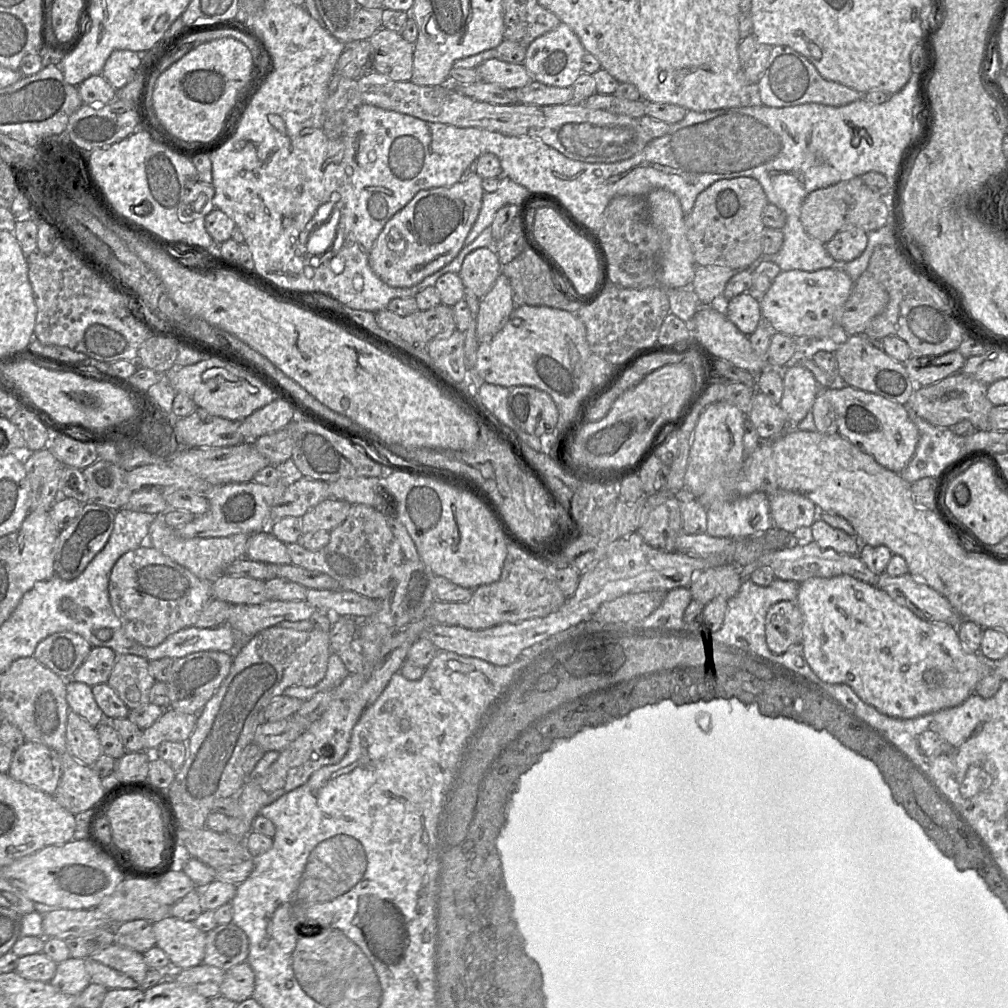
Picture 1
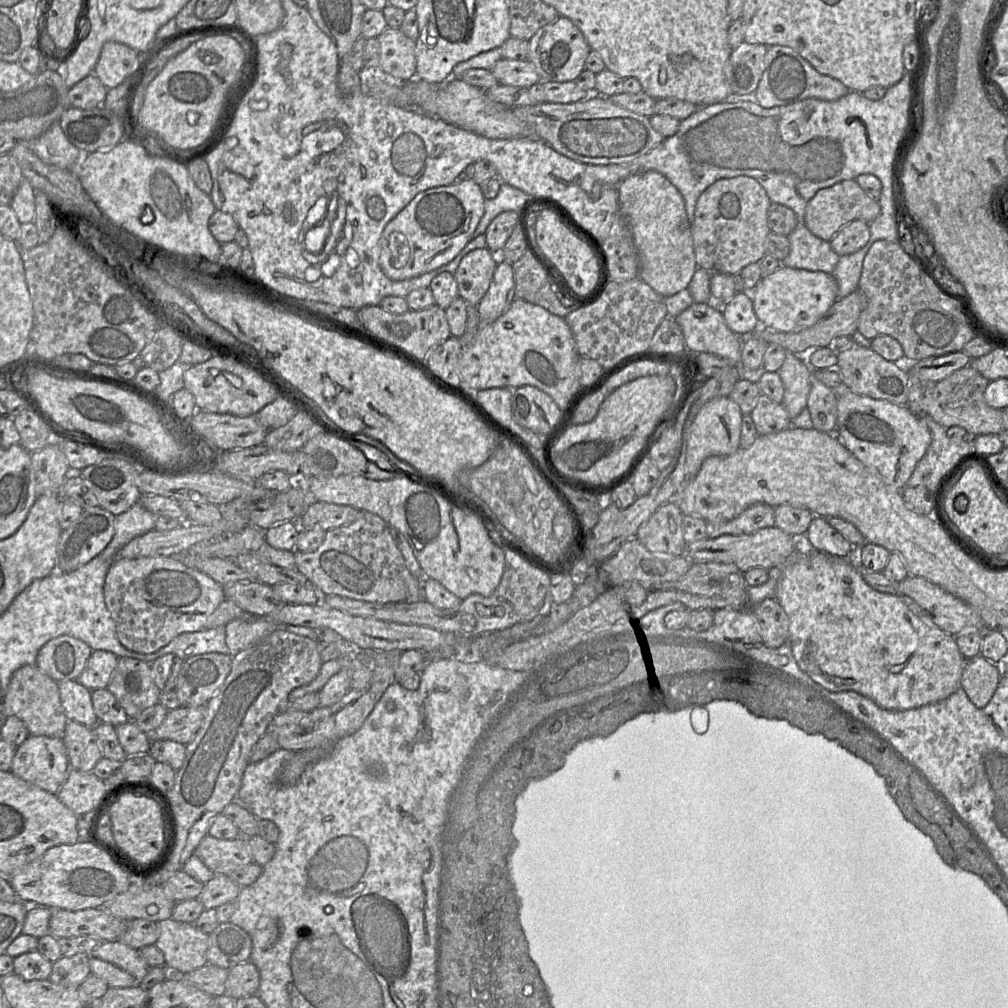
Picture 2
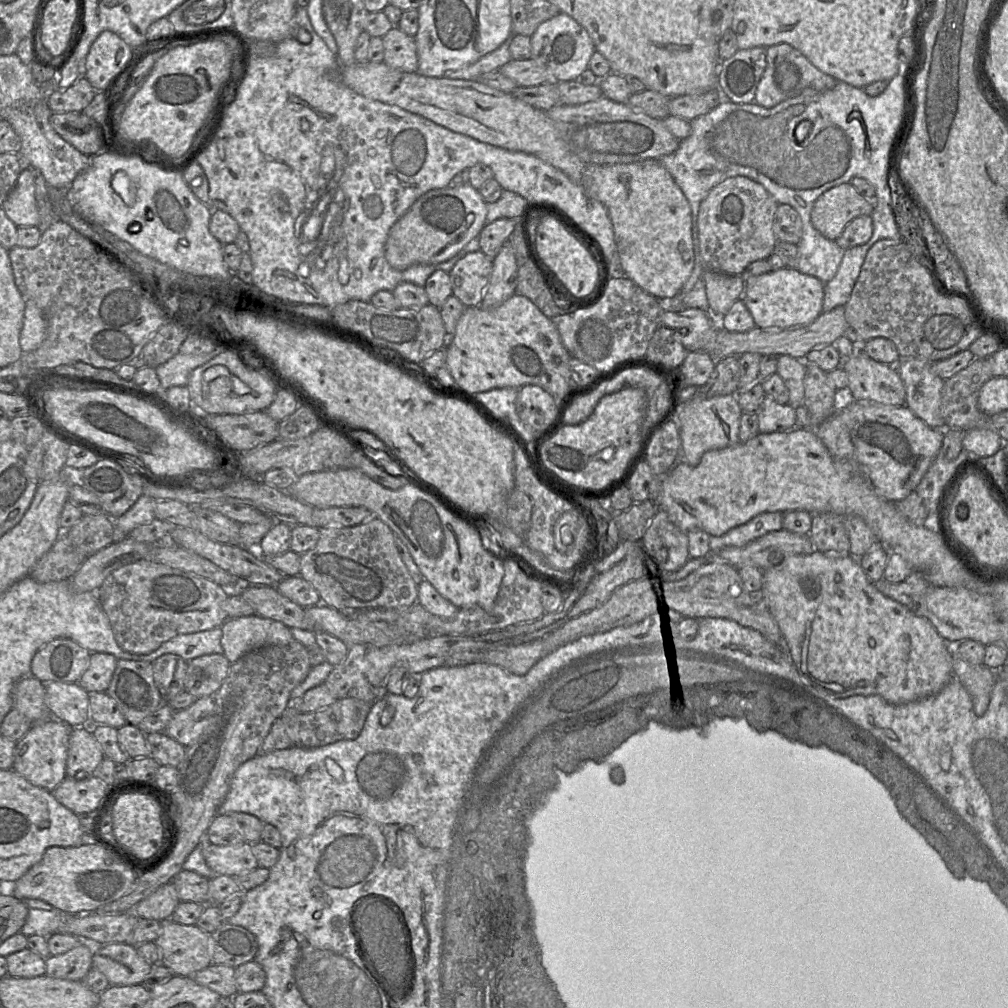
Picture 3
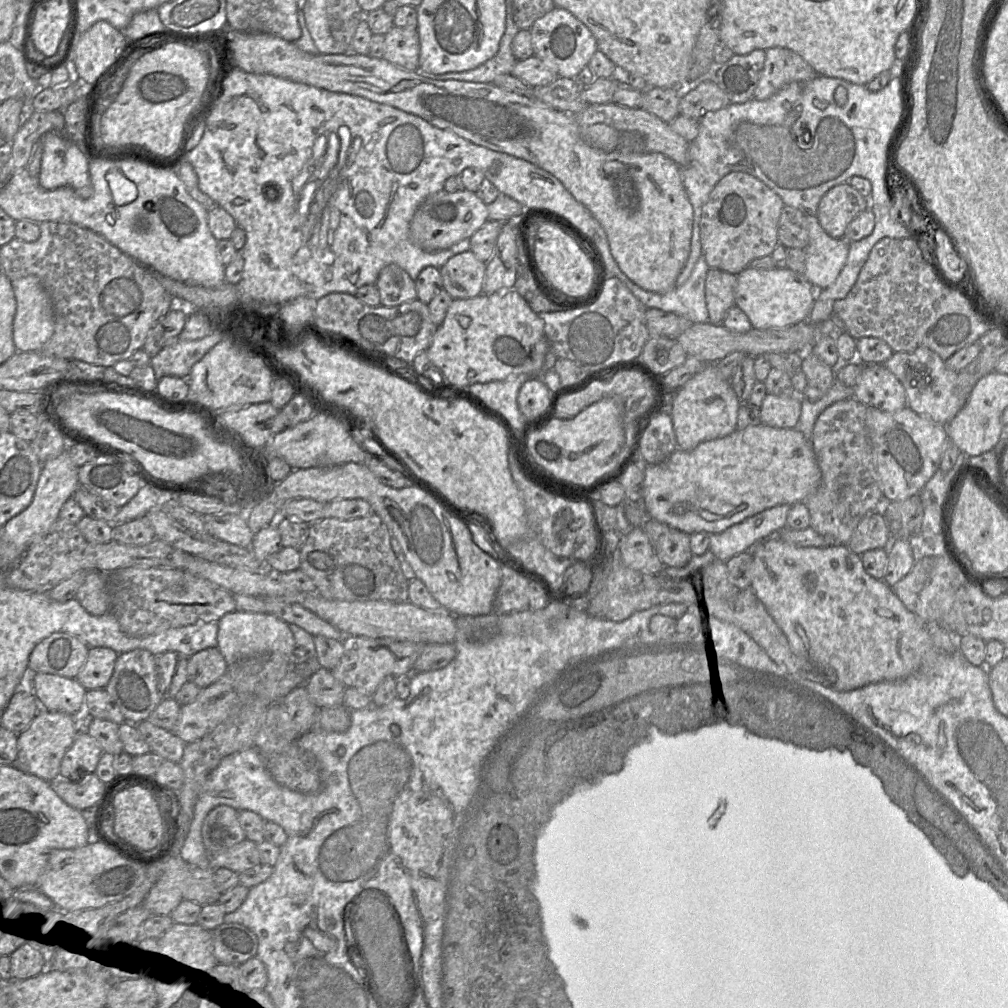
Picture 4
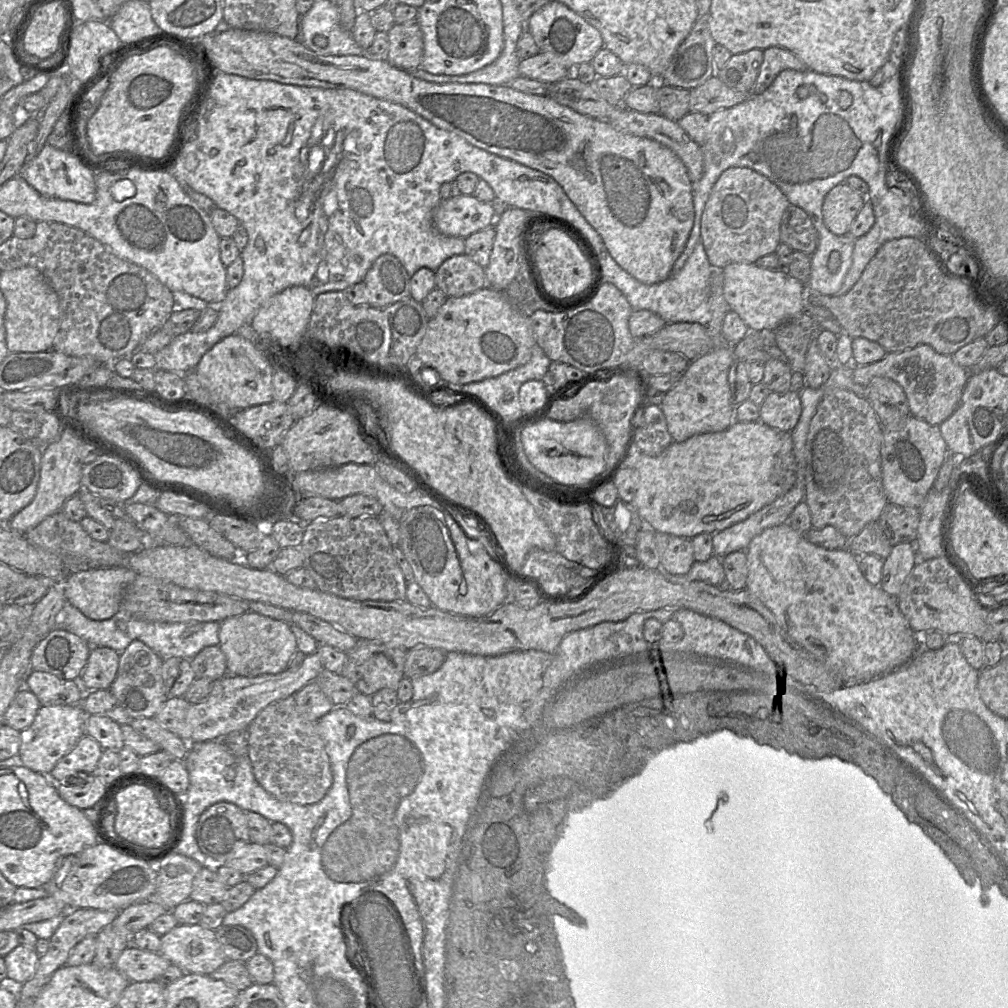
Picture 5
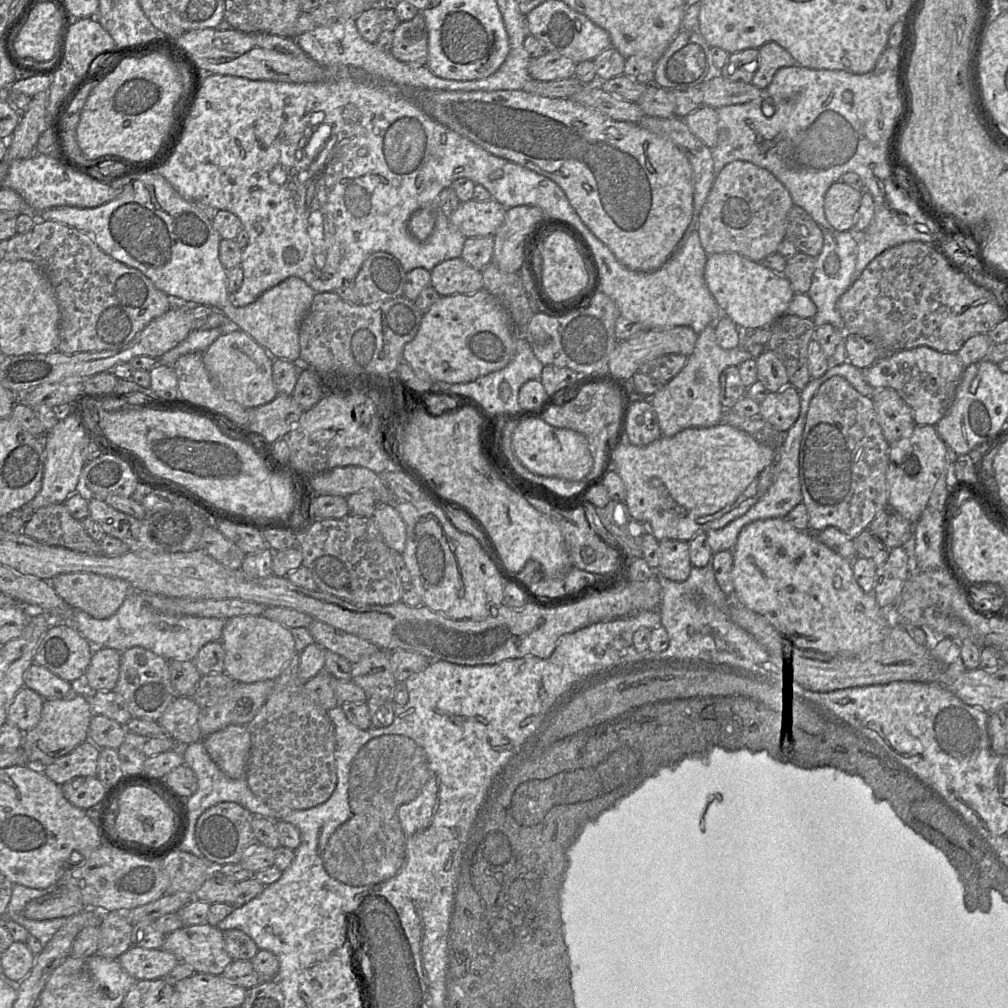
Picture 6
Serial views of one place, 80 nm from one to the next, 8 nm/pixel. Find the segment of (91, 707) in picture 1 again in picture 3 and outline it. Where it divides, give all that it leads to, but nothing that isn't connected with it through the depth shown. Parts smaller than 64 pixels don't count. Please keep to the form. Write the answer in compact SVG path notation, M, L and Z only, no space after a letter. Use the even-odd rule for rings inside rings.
M48 681L42 682L45 688L45 703L48 706L52 717L64 722L69 727L89 726L89 693L78 683L65 683Z

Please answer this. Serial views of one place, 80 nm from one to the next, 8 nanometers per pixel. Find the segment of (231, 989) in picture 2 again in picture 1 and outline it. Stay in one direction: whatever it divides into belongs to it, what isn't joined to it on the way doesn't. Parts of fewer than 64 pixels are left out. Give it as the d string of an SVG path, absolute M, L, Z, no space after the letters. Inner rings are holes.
M247 963L238 964L225 971L220 995L240 1003L252 997L255 989L255 974Z

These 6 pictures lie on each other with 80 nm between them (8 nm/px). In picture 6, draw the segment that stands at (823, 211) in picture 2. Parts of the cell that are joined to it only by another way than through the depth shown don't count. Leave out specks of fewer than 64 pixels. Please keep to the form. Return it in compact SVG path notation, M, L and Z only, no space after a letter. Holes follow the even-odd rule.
M843 182L833 183L825 194L824 213L829 224L837 231L853 229L860 207L862 191Z

